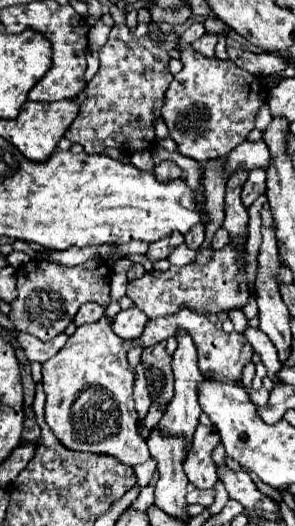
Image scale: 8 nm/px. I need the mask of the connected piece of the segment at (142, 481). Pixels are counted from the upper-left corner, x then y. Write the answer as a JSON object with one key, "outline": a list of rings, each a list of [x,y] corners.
{"outline":[[[149,459],[149,463],[143,463],[141,467],[133,467],[133,469],[135,469],[135,475],[137,475],[137,485],[139,487],[147,487],[157,467],[155,467],[155,461]]]}

